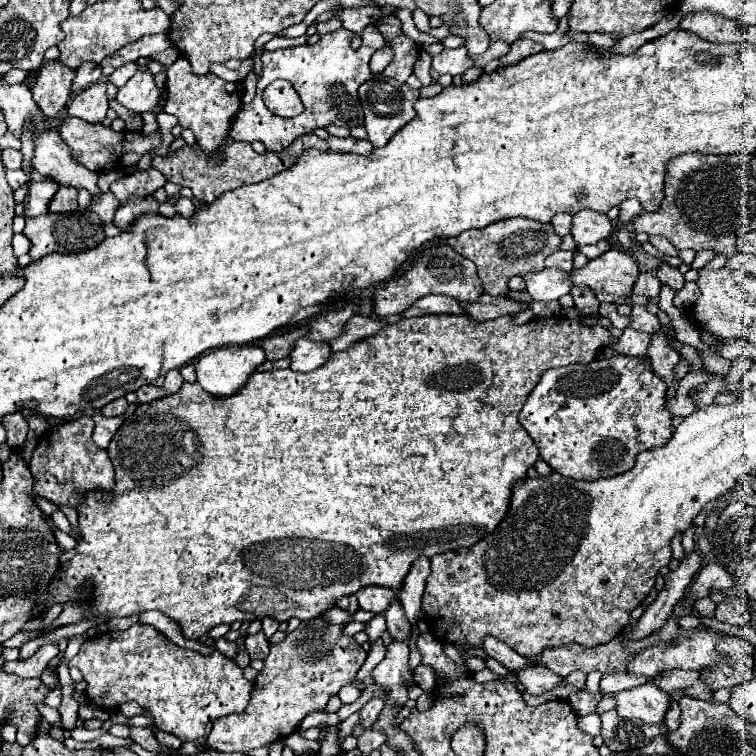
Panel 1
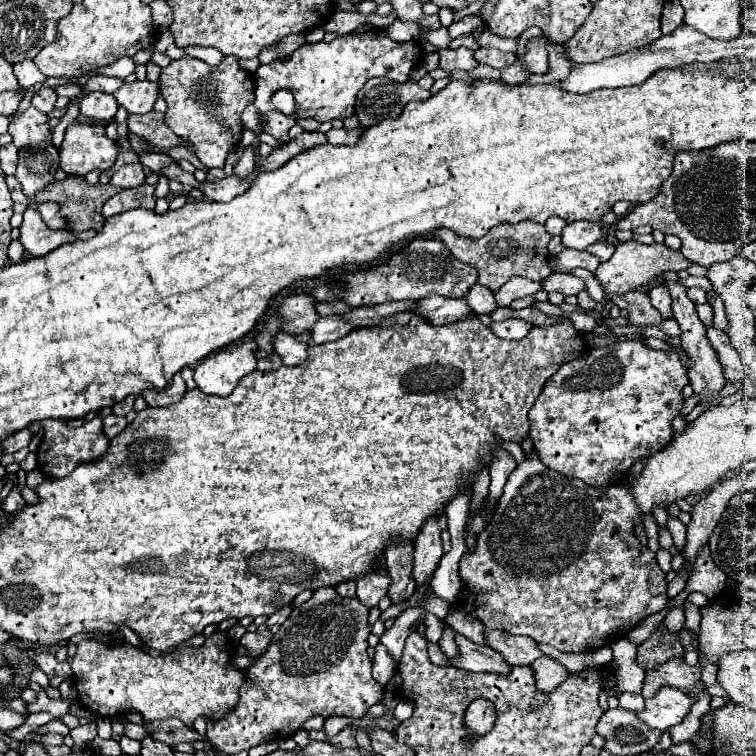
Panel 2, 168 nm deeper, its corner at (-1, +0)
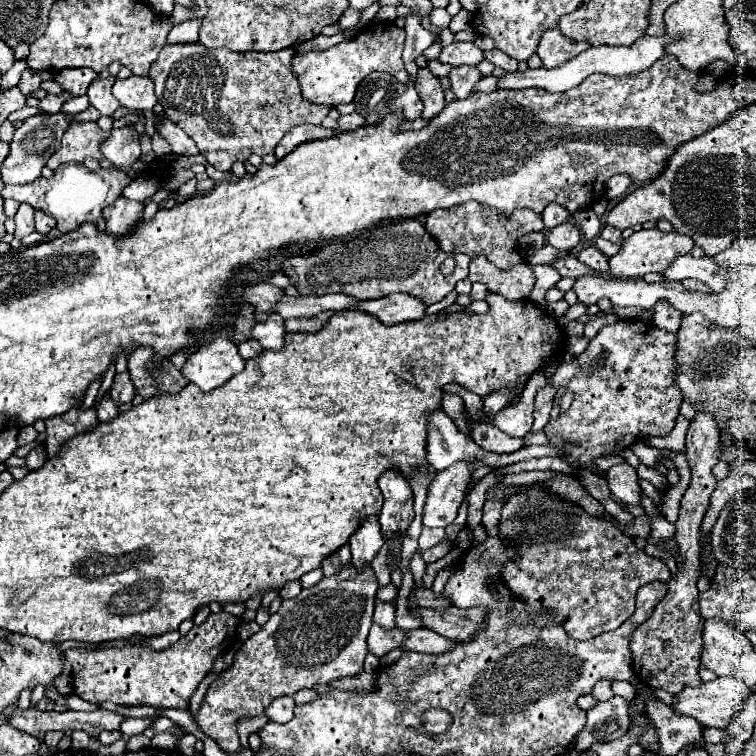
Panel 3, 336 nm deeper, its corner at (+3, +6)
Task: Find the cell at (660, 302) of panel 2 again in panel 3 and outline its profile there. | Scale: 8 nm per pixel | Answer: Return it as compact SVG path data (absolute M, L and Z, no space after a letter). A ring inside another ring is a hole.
M661 300L661 304L657 304L657 308L653 310L653 324L657 328L669 330L669 332L677 332L681 326L681 312L677 312L671 304L665 304L665 300Z

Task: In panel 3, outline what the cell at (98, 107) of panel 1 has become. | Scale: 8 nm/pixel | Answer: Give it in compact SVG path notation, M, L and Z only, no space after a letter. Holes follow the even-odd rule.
M97 78L91 86L89 86L89 90L87 90L87 96L89 96L89 102L91 102L91 106L95 106L103 116L111 116L115 110L117 110L117 106L119 106L119 102L111 96L111 86L113 86L113 78L109 78L109 80L103 80L103 78Z

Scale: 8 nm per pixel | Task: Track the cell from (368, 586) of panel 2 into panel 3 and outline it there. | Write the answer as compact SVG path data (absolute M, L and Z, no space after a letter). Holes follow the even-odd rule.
M369 518L361 524L361 528L355 532L355 536L349 540L351 554L353 554L353 566L357 572L363 572L365 568L371 568L371 562L379 554L381 546L385 544L381 536L381 528L377 524L377 518Z

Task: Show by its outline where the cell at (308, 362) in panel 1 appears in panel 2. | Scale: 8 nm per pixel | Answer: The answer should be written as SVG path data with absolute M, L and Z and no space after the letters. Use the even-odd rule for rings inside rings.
M279 332L273 336L273 350L281 356L285 366L297 366L307 358L307 346L309 346L309 334L285 334Z

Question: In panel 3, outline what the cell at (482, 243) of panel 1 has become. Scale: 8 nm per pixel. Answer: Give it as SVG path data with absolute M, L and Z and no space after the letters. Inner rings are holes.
M465 202L457 208L435 210L425 220L427 232L439 242L445 252L463 252L467 256L485 256L499 270L509 270L517 264L523 264L525 258L517 252L517 242L529 232L541 232L543 220L533 210L515 210L509 216L501 216L491 208L483 208L477 202Z

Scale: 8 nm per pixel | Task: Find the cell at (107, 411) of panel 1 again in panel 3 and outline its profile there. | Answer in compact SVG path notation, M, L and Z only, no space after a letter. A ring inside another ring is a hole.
M129 372L117 374L115 382L111 386L111 400L119 406L123 402L131 402L133 398L135 398L135 388L133 388L133 382L129 378Z

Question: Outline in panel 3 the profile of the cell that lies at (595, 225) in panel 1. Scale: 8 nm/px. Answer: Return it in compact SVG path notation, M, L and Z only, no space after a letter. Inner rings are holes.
M565 222L547 234L547 244L551 244L553 248L559 248L559 250L575 248L579 244L579 240L581 240L581 230L575 222Z

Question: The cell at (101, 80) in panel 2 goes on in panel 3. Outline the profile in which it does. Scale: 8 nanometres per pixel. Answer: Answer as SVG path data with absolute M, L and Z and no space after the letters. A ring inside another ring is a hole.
M77 68L77 70L61 70L53 74L53 80L57 80L65 92L73 96L81 96L87 92L89 84L97 78L99 74L89 70L89 68Z

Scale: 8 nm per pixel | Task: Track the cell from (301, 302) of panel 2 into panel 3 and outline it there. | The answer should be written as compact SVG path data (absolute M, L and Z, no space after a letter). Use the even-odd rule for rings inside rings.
M265 282L265 284L245 288L243 296L249 304L255 306L255 320L261 322L261 320L265 320L265 316L269 316L273 312L277 300L281 300L281 296L283 296L283 290L279 286Z

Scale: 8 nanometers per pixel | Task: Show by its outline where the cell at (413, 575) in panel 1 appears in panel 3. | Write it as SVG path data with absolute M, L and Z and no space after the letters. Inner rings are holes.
M457 462L445 472L439 472L429 486L427 502L423 506L423 526L446 528L450 525L457 516L457 508L463 502L463 492L469 480L471 462Z

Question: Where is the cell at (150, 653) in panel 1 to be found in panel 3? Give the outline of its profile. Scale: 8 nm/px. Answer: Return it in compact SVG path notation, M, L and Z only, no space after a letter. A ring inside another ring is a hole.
M219 612L211 614L201 626L193 626L187 636L171 644L161 652L153 652L145 646L123 646L123 648L69 648L65 658L71 662L73 670L73 692L91 702L113 702L123 706L155 706L155 708L177 708L187 710L189 698L201 684L201 680L213 670L215 658L233 646L237 638L237 624L241 618Z

